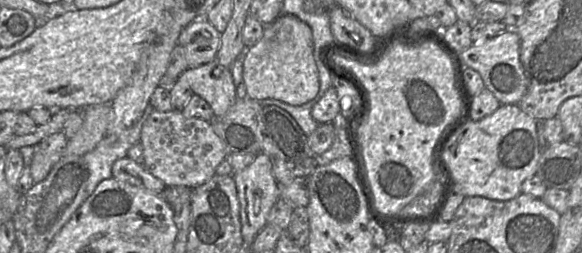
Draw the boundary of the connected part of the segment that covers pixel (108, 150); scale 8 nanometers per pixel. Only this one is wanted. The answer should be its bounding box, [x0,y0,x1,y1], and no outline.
[83,104,153,200]

